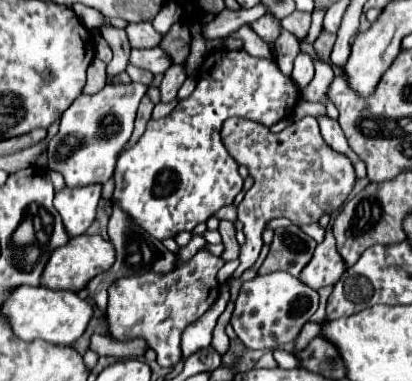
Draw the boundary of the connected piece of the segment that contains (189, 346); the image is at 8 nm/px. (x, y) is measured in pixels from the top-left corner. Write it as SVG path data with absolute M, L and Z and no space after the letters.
M227 287L221 289L217 301L211 305L211 309L207 313L203 313L195 323L191 323L181 337L181 349L183 349L183 359L187 359L191 353L195 353L201 347L207 347L211 343L211 333L215 327L217 317L223 313L225 305L229 301L229 291Z

